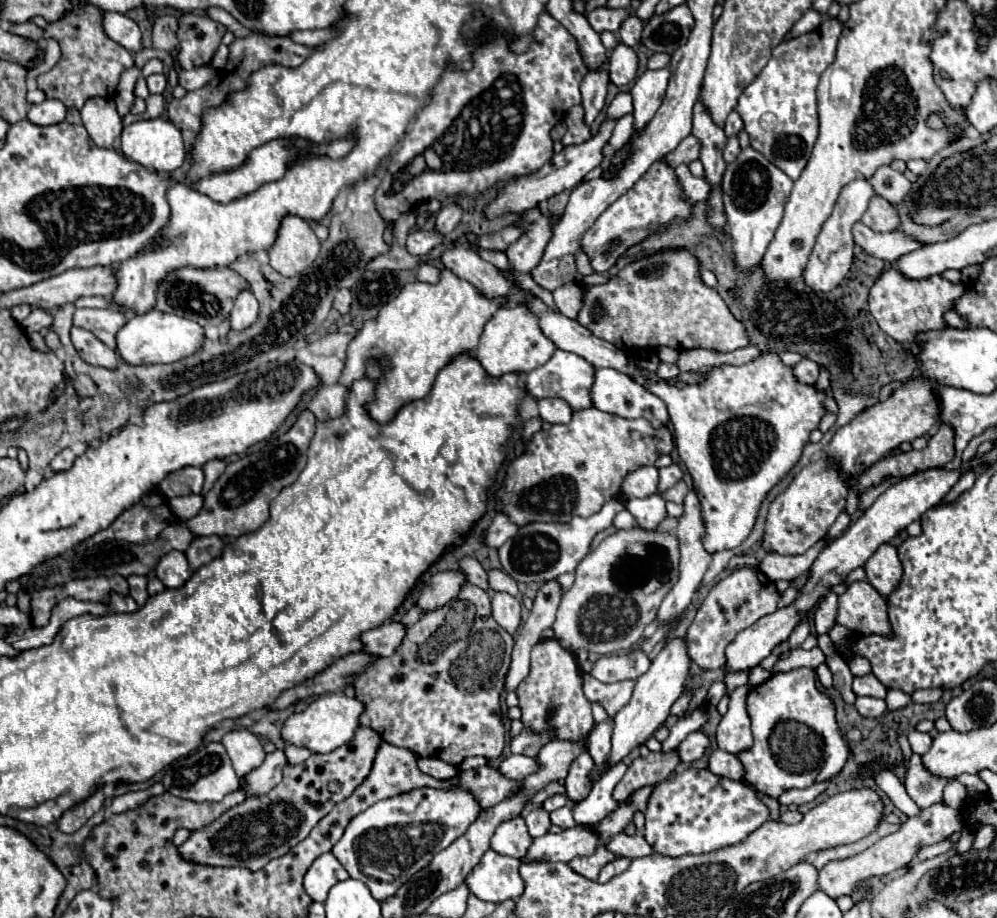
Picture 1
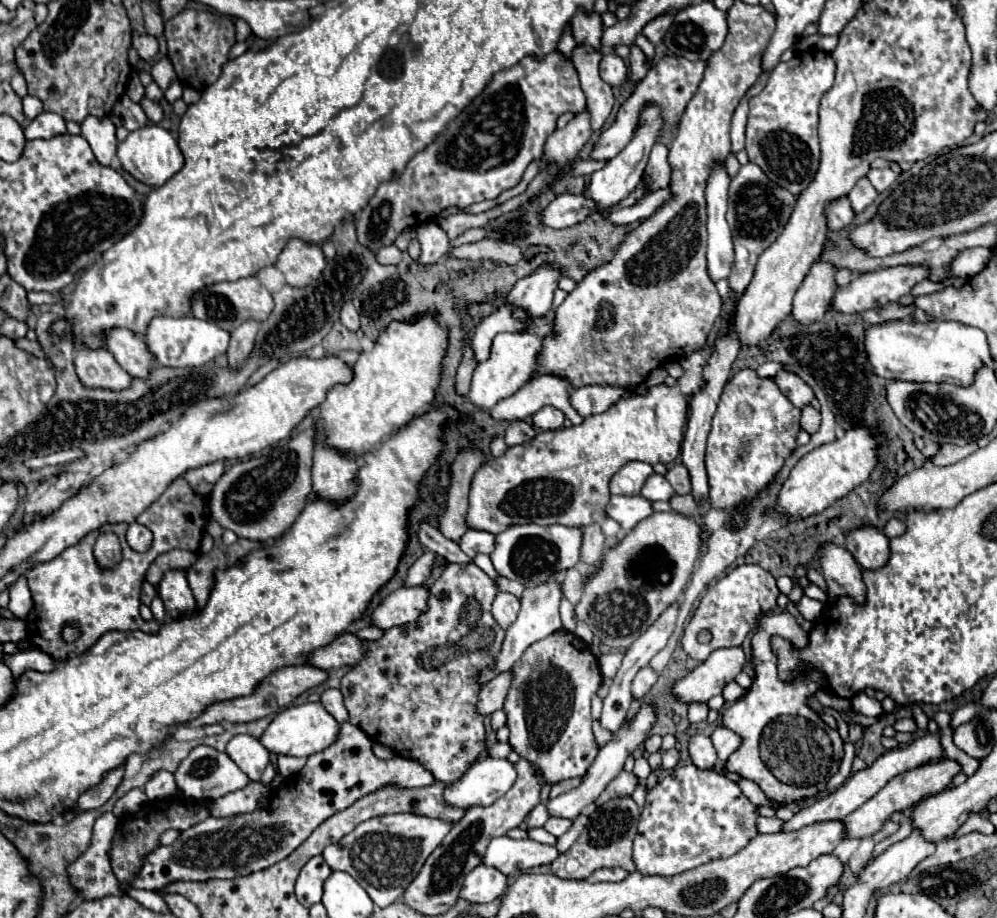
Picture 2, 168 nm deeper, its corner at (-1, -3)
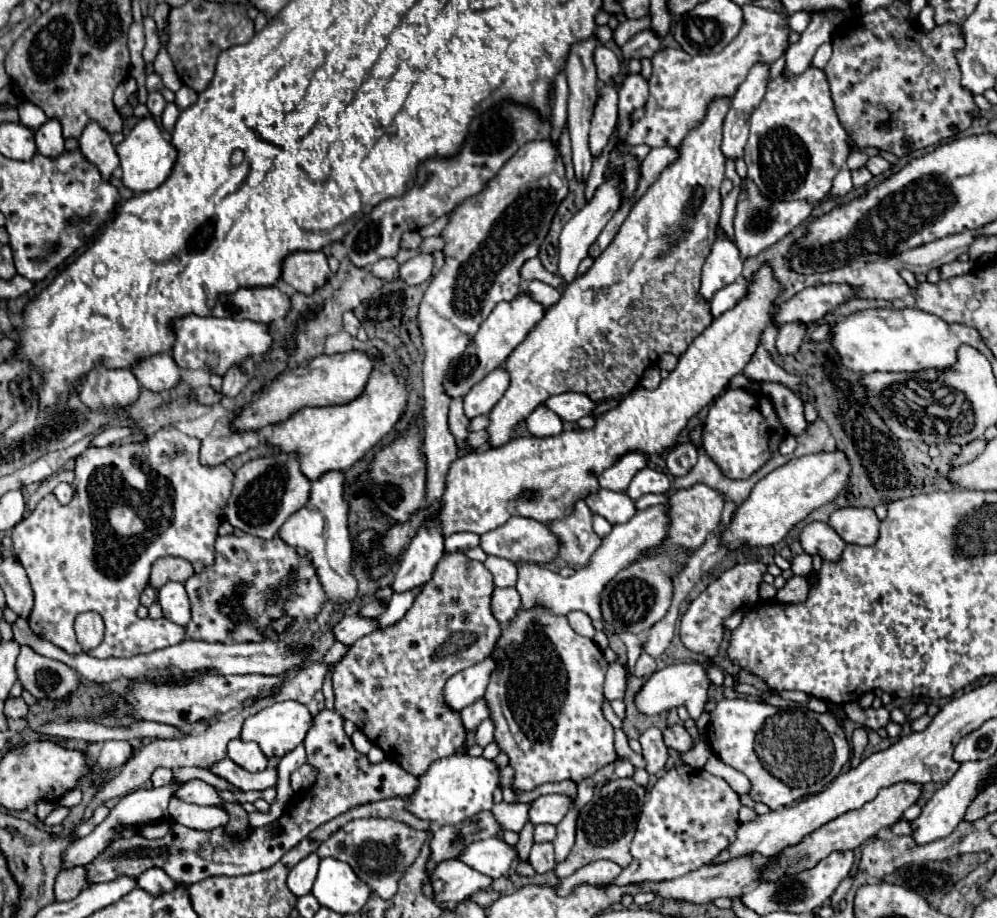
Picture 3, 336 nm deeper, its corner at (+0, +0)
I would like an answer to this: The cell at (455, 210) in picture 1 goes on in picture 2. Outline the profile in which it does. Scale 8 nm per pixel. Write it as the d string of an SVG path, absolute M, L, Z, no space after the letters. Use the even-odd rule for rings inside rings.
M435 222L421 224L417 228L417 240L421 242L421 254L417 258L419 264L435 264L449 250L449 238Z

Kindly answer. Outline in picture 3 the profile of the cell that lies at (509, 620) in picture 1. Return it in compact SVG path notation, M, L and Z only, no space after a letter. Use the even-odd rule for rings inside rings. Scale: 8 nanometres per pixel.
M514 587L494 589L492 593L492 613L500 621L500 625L510 623L520 609L520 597Z

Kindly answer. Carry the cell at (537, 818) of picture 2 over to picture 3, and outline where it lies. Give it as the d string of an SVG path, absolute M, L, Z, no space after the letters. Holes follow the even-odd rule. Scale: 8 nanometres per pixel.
M528 821L524 825L524 829L520 831L520 841L516 845L516 849L520 853L520 859L528 859L528 853L532 849L532 845L534 845L534 825Z

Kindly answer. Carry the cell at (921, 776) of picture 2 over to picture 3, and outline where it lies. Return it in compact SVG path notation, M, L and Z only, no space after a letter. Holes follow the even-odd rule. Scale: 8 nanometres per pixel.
M900 781L900 783L894 783L894 785L886 787L886 789L882 789L878 793L878 797L868 801L862 809L844 813L844 815L836 817L834 821L828 821L826 825L822 825L820 829L810 833L810 837L804 837L798 845L786 847L784 851L780 851L776 855L774 863L762 873L760 879L764 879L764 881L778 881L786 873L798 873L802 869L814 867L820 859L828 857L834 851L848 851L848 849L860 847L868 839L876 837L880 831L890 829L902 817L902 813L920 799L920 795L922 795L922 785L920 783L912 783L912 781Z

